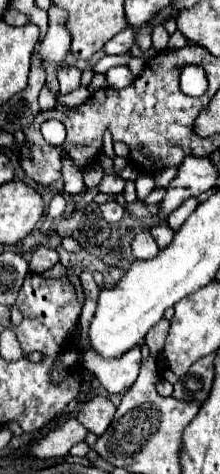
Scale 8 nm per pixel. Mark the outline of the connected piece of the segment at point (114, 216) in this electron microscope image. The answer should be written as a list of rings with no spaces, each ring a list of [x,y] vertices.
[[[106,202],[106,204],[102,204],[100,212],[102,212],[102,216],[108,222],[118,222],[124,216],[124,208],[118,202]]]

